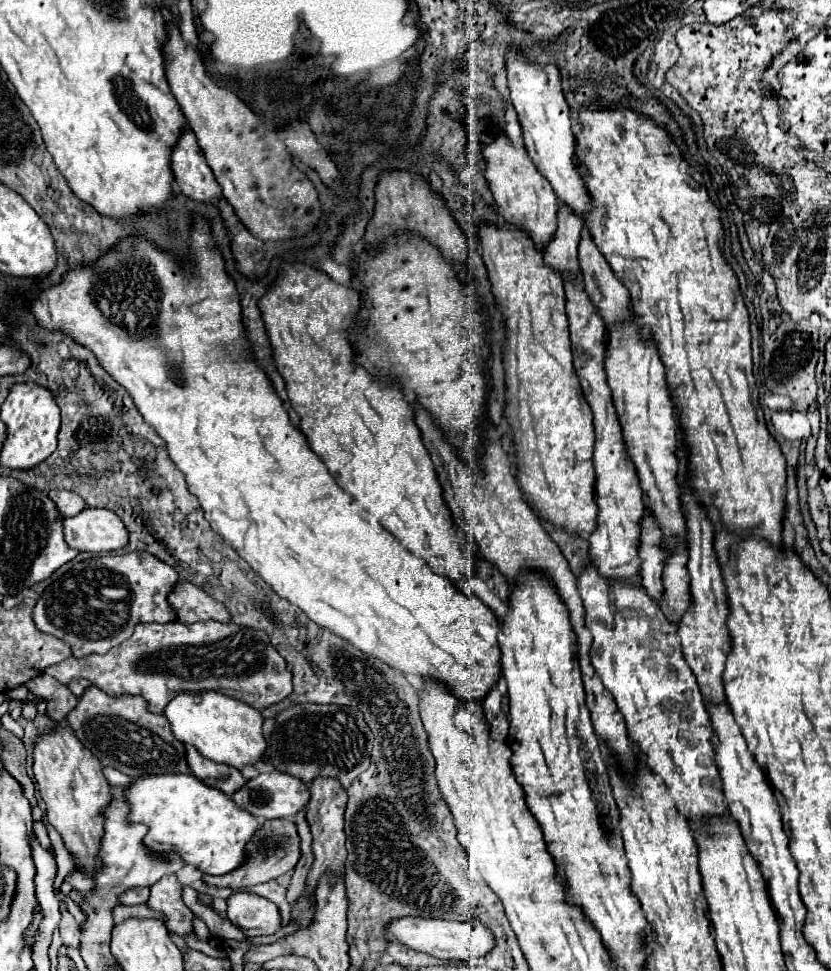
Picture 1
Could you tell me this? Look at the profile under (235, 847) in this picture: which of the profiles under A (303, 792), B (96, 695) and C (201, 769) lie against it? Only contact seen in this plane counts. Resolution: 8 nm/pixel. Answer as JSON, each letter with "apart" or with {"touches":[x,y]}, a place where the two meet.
{"A":{"touches":[245,810]},"B":{"touches":[162,773]},"C":{"touches":[209,785]}}

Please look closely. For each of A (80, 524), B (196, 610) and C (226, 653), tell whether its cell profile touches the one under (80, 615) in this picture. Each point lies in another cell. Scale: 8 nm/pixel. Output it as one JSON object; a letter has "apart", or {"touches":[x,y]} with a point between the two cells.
{"A":{"touches":[105,553]},"B":{"touches":[169,601]},"C":{"touches":[124,640]}}

